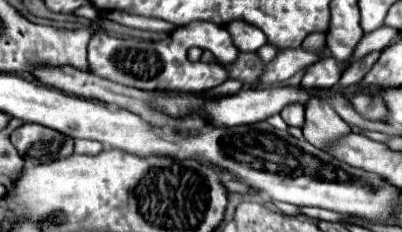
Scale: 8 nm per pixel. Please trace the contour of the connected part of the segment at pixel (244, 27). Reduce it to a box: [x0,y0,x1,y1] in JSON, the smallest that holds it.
[227,22,265,52]

